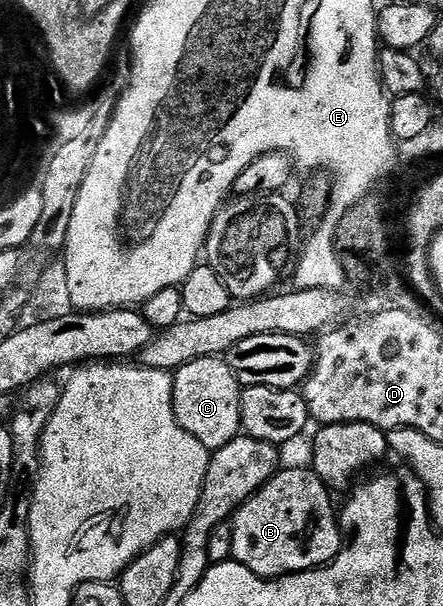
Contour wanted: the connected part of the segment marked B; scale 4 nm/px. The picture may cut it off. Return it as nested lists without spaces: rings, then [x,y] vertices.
[[[311,467],[286,468],[277,471],[264,487],[255,492],[237,510],[230,521],[234,530],[232,559],[259,576],[269,578],[292,576],[295,572],[309,572],[311,568],[323,568],[325,564],[332,563],[332,559],[340,553],[342,547],[338,512],[335,507],[332,509],[333,493],[328,485],[318,478],[318,474],[312,471]]]

